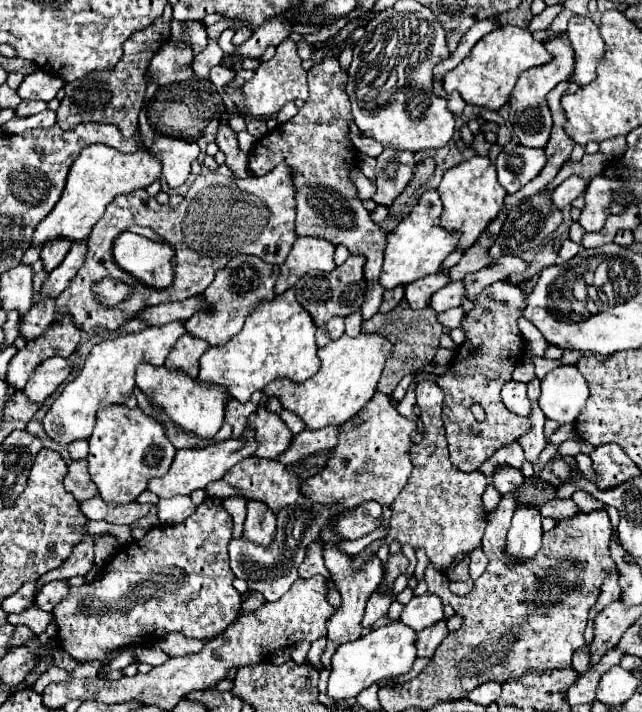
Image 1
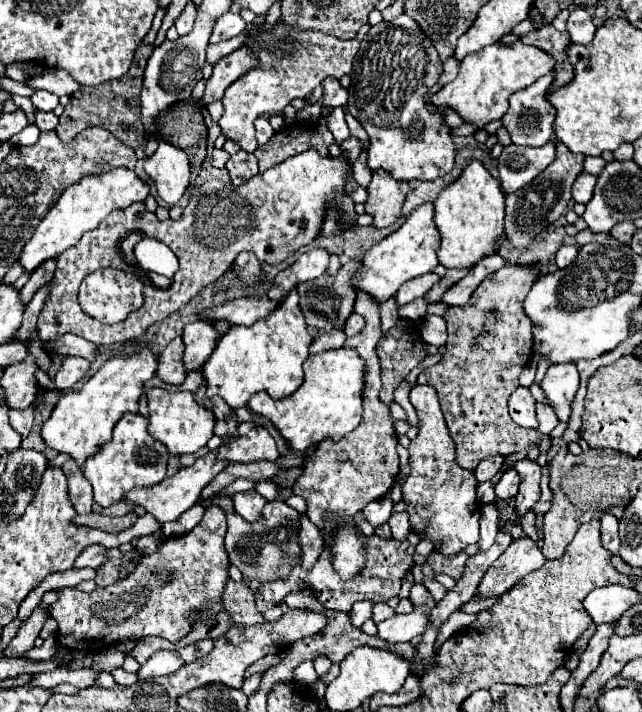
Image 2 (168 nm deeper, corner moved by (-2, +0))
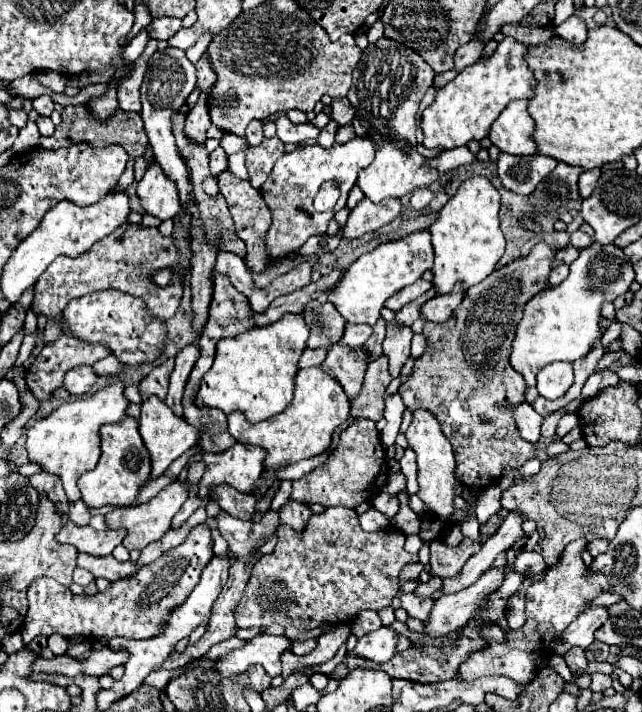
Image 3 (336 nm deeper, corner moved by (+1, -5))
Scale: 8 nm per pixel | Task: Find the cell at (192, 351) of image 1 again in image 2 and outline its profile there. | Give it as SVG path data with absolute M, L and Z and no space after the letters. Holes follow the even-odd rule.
M176 337L158 355L156 377L168 385L180 385L186 379L186 371L182 365L182 337Z

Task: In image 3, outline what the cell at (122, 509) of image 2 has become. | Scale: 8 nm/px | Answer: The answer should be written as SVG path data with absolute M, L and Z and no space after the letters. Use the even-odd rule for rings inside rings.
M83 500L71 504L71 508L69 508L69 516L71 516L69 520L73 520L75 524L89 524L89 520L91 520L91 512L89 512L89 508L85 506Z

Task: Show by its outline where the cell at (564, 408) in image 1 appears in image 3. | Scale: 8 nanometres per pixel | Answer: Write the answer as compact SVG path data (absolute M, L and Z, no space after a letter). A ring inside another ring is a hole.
M569 362L547 364L537 374L537 390L547 400L557 400L565 396L571 384L573 384L573 366Z

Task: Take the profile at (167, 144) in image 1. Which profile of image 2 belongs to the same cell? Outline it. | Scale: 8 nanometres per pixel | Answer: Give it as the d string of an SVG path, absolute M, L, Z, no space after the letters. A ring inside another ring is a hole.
M162 141L158 151L144 161L144 171L168 205L176 205L182 199L190 179L190 163L182 149Z

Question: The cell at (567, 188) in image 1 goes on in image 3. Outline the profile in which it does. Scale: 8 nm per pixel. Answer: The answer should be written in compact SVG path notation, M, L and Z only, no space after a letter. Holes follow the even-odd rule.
M595 168L595 170L585 170L581 176L579 176L579 194L581 198L589 198L589 194L595 190L595 184L601 176L601 170Z

